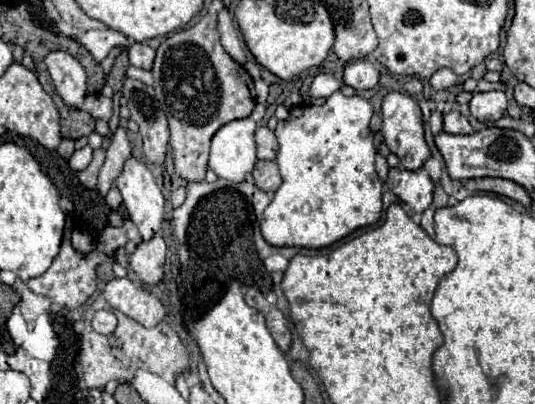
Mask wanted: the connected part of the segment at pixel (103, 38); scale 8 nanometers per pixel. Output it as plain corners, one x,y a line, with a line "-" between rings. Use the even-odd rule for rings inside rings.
102,29
102,31
86,31
78,37
78,41
92,53
94,61
100,63
114,47
128,49
128,39
114,29

